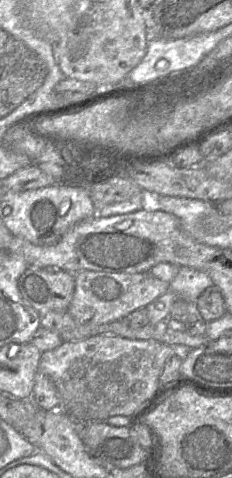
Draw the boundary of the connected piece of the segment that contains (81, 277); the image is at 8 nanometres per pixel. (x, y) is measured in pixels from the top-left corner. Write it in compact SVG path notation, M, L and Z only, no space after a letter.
M81 270L75 273L74 277L74 294L67 311L82 325L101 325L121 320L134 310L146 307L170 289L170 283L155 277L150 271L114 273Z

